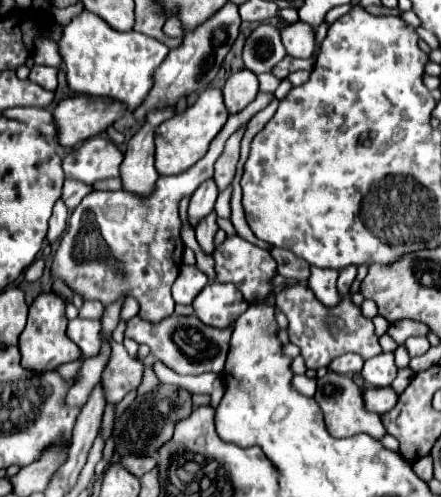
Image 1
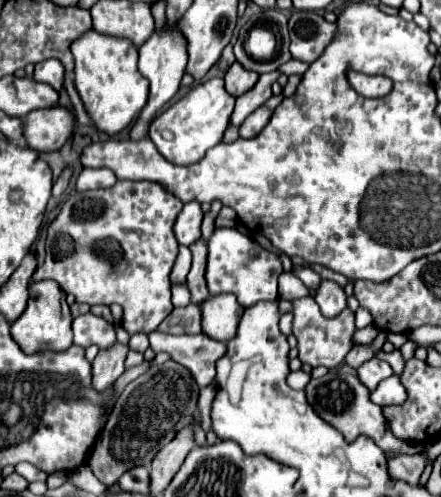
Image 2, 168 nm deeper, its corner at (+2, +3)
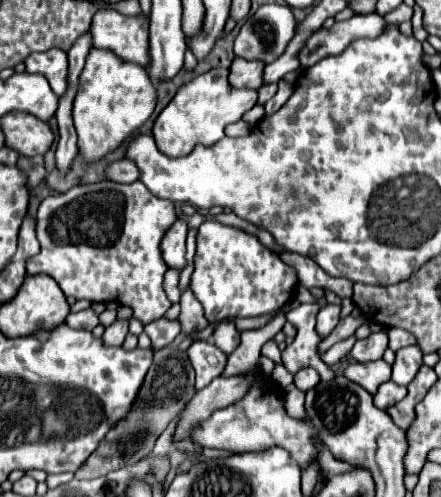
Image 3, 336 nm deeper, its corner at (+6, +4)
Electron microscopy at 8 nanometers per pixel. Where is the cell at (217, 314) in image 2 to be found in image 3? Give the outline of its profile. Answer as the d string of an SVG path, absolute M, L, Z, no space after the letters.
M222 321L222 323L216 327L216 331L214 331L214 335L212 335L212 341L214 341L226 355L230 355L230 353L240 345L240 333L238 333L238 329L236 329L236 325L234 325L232 321Z

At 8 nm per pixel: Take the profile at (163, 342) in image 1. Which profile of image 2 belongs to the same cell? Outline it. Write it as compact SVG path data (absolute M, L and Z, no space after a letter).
M154 330L148 334L154 352L168 352L170 358L190 370L196 384L208 386L216 378L216 360L224 356L226 342L200 334L166 334Z

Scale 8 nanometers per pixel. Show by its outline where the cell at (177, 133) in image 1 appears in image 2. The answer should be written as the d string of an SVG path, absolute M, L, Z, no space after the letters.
M210 78L204 84L194 86L182 100L178 100L152 122L150 140L156 144L158 152L172 164L196 164L212 146L222 142L224 130L230 124L232 110L234 98L224 90L224 80Z

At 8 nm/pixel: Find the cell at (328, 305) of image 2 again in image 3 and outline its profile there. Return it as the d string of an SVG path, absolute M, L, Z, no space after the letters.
M324 305L322 309L320 309L320 313L318 313L318 323L316 323L316 333L322 337L322 339L326 339L332 331L334 331L334 327L338 325L338 315L340 315L340 307L338 305Z

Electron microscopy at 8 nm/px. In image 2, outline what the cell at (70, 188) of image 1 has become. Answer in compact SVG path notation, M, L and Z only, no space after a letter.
M86 168L76 178L76 190L94 190L94 188L110 188L116 184L116 176L108 168Z

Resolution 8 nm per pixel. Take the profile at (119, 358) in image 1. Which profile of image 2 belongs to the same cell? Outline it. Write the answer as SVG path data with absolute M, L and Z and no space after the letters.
M82 314L72 320L74 344L80 348L98 346L100 350L108 350L108 346L116 344L116 332L110 322L94 314Z

